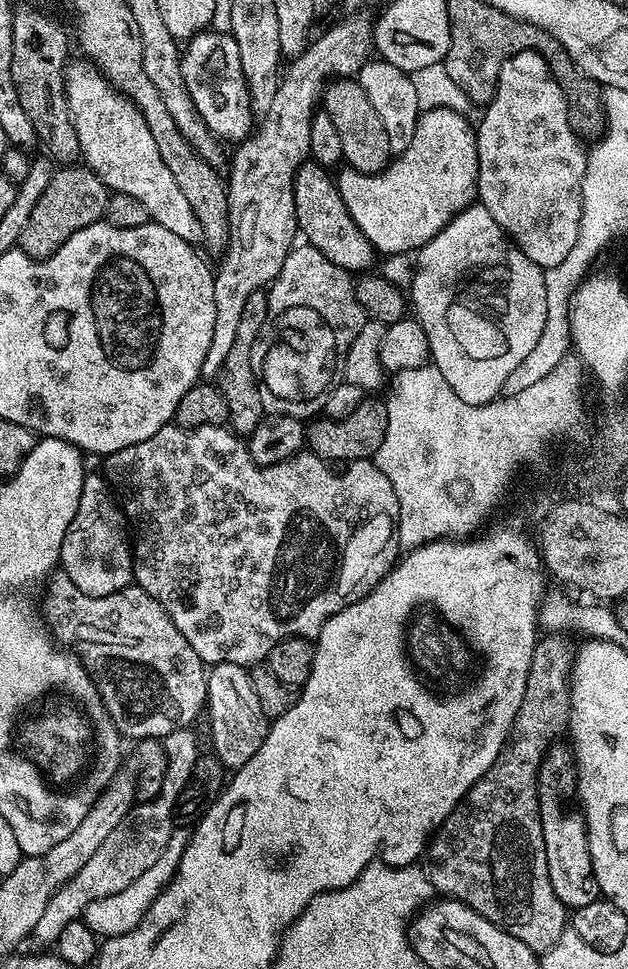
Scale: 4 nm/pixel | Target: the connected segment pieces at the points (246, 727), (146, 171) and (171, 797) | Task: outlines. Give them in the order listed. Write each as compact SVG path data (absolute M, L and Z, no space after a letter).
M213 664L208 672L208 699L206 712L212 715L212 748L217 760L225 769L241 768L254 754L266 738L270 721L258 706L249 669L243 664Z
M81 58L77 64L69 63L63 70L64 101L68 103L68 120L72 123L74 134L78 136L78 146L83 163L112 192L130 194L130 198L138 198L142 206L146 206L148 219L158 226L166 226L166 230L178 234L193 246L201 243L201 227L186 202L186 194L178 190L178 182L174 182L174 174L162 162L162 154L158 154L158 146L154 143L154 134L150 134L150 126L146 126L146 118L138 110L133 100L128 99L119 89L109 83L104 73L87 59Z
M172 766L172 790L166 792L164 796L153 795L151 800L141 804L135 803L134 806L125 814L110 831L98 850L87 858L81 869L78 870L69 880L56 889L48 897L46 908L38 919L37 924L32 928L31 939L36 939L40 944L55 945L58 934L62 934L62 926L66 922L74 922L83 917L86 906L98 898L110 898L110 894L118 894L118 890L126 890L142 870L150 870L154 862L166 850L170 842L174 825L172 825L172 808L175 809L179 799L178 784L176 784L176 770L180 766Z

